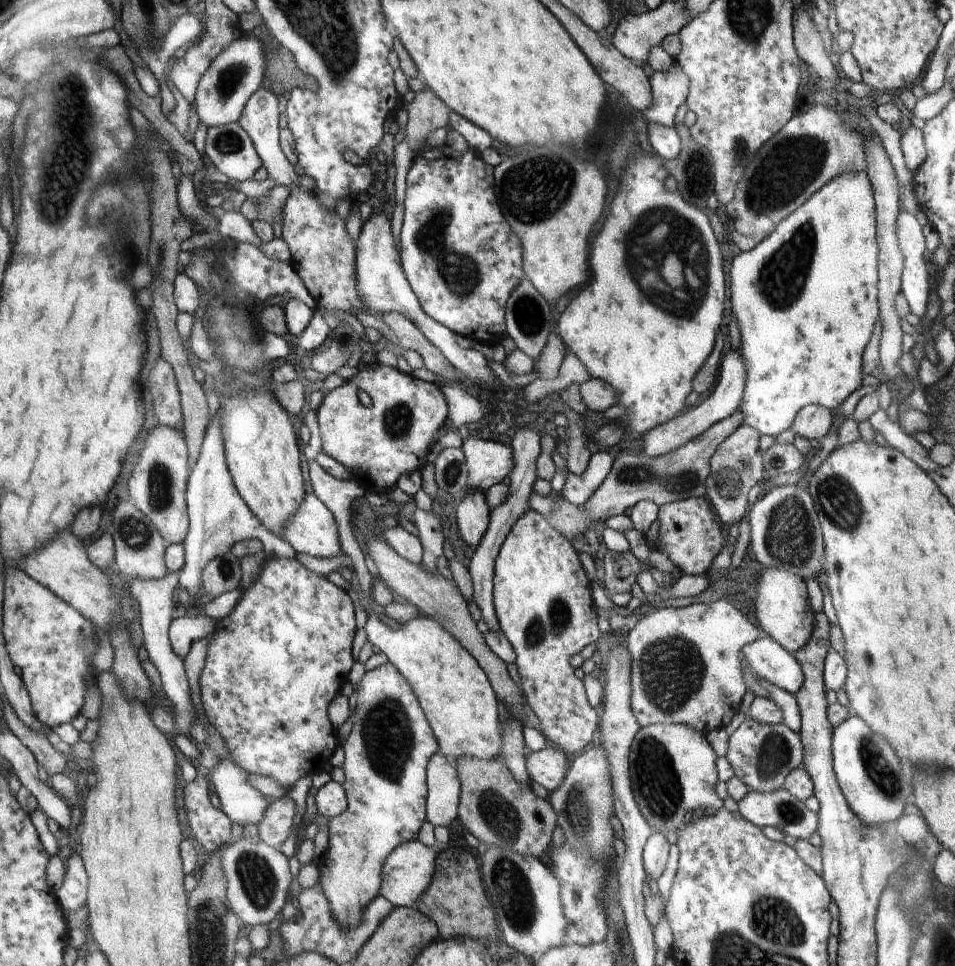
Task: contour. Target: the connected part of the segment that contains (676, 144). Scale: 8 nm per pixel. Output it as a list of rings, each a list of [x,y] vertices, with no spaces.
[[[648,125],[644,141],[652,153],[664,161],[675,160],[681,152],[681,141],[674,127]]]

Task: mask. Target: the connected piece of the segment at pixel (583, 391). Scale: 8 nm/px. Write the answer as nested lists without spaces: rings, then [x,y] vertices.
[[[587,379],[578,388],[580,402],[584,405],[585,413],[588,411],[604,413],[606,409],[618,404],[617,395],[610,384],[597,379]]]

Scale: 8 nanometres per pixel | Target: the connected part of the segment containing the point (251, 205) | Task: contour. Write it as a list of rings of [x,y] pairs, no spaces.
[[[277,185],[269,198],[263,200],[244,200],[240,206],[240,213],[250,222],[256,224],[267,221],[272,224],[273,217],[282,215],[282,209],[290,196],[291,188],[288,185]]]

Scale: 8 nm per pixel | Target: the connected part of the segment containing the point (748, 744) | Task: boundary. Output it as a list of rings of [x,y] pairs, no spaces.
[[[751,719],[737,722],[730,730],[728,751],[725,755],[735,776],[746,784],[749,791],[771,792],[783,787],[788,774],[803,766],[803,747],[798,733],[784,724],[759,724]]]

